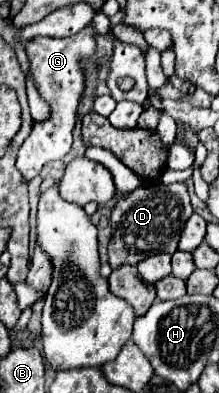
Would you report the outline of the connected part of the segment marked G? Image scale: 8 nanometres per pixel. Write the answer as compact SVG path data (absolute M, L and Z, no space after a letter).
M84 27L76 37L66 39L52 39L52 37L36 37L28 47L28 59L32 67L32 79L38 85L38 91L44 101L52 107L52 117L44 123L36 123L30 137L24 141L18 153L16 167L22 173L24 181L30 183L42 167L52 159L62 159L72 147L72 129L76 123L76 107L80 101L80 93L84 89L84 73L80 69L82 57L92 57L96 49L92 27Z

